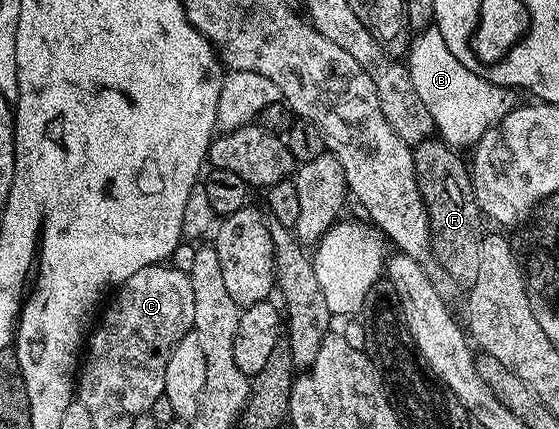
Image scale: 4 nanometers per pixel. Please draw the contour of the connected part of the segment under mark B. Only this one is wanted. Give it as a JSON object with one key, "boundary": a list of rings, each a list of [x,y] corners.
{"boundary":[[[436,27],[422,29],[414,37],[417,38],[407,49],[407,68],[415,91],[419,91],[419,99],[423,99],[423,107],[427,107],[431,115],[436,136],[458,151],[468,150],[491,126],[517,108],[518,90],[504,89],[475,75],[475,71],[467,71],[467,67],[451,55],[451,47],[443,43],[443,35]]]}

